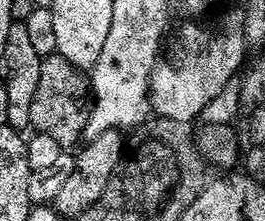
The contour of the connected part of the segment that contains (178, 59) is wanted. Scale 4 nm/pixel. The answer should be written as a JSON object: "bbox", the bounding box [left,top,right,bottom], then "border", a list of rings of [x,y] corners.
{"bbox":[150,16,248,123],"border":[[[241,16],[226,17],[219,25],[182,23],[173,34],[170,54],[163,56],[150,71],[150,107],[157,116],[190,123],[203,112],[206,104],[216,99],[224,86],[235,80],[234,72],[241,70],[242,56],[248,53],[246,30]]]}

